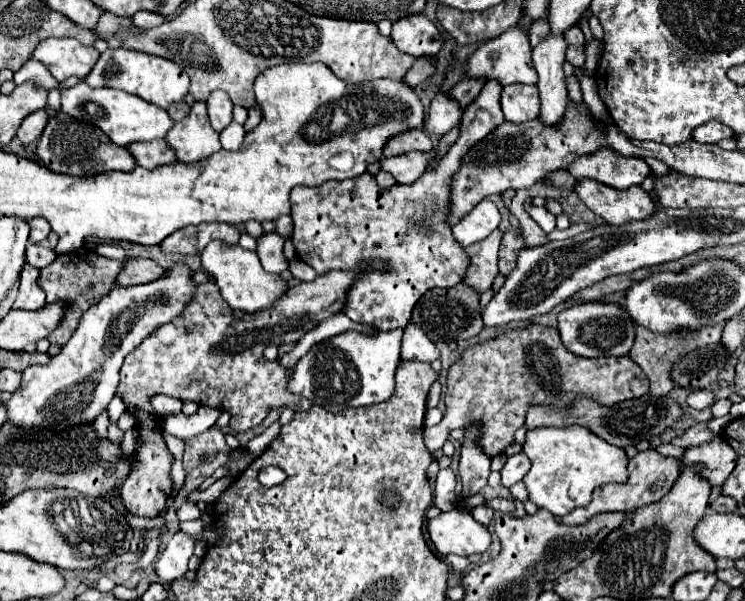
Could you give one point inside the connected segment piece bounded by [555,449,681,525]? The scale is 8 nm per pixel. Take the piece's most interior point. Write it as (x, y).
(651, 475)

